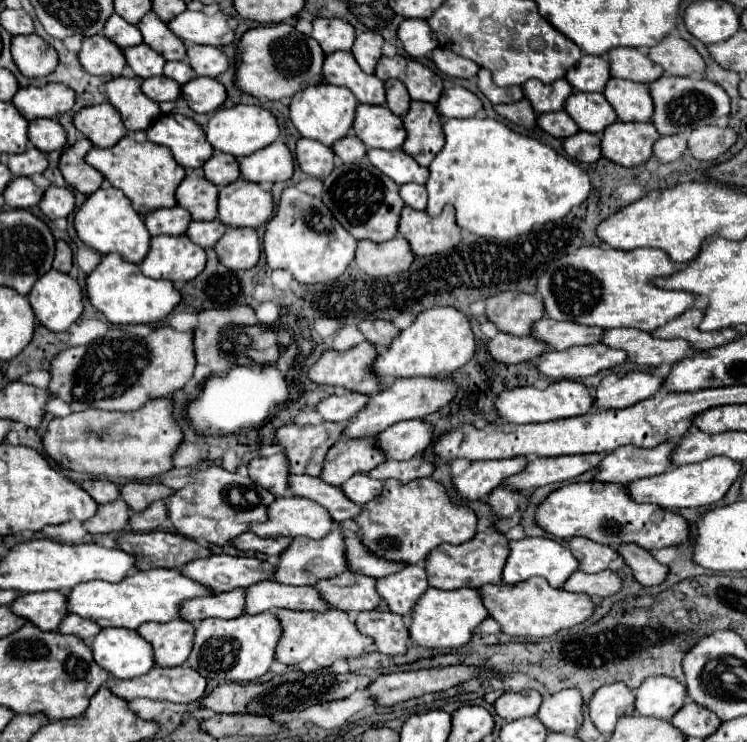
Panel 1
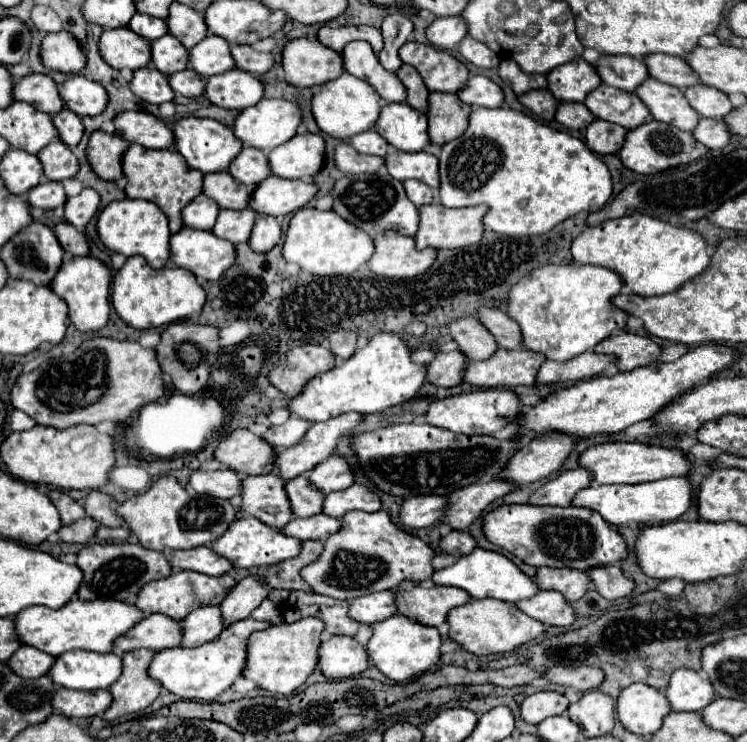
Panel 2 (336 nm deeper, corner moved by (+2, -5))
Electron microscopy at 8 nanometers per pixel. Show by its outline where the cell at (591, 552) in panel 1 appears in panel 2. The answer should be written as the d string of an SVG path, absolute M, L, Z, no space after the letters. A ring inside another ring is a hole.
M540 567L536 571L536 583L538 589L558 591L564 595L566 601L574 603L578 601L590 587L588 571L576 571L576 569L552 569L552 567Z

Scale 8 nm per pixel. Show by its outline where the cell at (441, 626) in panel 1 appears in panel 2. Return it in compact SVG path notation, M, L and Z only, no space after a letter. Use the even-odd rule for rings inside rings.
M396 613L390 619L372 625L372 637L364 649L368 653L370 663L380 673L384 673L388 679L396 683L402 683L430 671L440 659L440 645L442 645L442 637L434 627L424 627Z

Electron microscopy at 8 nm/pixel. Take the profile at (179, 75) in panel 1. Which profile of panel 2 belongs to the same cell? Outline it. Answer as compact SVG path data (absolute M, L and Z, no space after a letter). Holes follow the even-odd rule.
M208 35L196 47L190 49L188 67L198 71L204 77L212 77L236 67L230 55L230 43L218 35Z

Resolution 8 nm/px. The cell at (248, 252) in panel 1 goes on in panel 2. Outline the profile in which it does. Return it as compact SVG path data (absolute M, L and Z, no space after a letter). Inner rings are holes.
M260 215L248 243L256 253L266 253L280 241L280 237L282 237L280 221L272 215Z

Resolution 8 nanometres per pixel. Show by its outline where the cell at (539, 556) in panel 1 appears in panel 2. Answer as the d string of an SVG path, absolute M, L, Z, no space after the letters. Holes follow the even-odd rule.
M478 547L470 555L460 557L454 565L436 571L432 575L432 583L434 585L446 585L446 587L464 589L474 599L494 597L494 599L508 601L508 603L518 603L518 601L528 599L528 597L532 597L532 595L538 593L538 587L536 587L534 579L526 577L510 559L506 559L500 553L484 551L484 549L478 549Z

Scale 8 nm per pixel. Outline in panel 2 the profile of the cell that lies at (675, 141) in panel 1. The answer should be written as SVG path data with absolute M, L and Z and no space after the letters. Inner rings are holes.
M700 119L698 127L692 131L696 141L704 143L708 149L722 149L730 141L730 129L724 119Z

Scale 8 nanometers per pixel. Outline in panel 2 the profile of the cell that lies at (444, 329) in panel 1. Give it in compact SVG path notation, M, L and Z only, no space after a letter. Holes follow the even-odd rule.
M394 333L374 335L366 347L358 349L350 359L332 367L322 375L316 375L306 383L302 395L288 401L288 413L310 423L328 421L348 411L356 413L378 413L388 407L400 405L412 399L426 379L426 365L410 361L410 349L404 339Z

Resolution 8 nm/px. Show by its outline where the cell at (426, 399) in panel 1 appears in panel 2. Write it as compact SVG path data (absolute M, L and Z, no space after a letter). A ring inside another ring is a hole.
M346 413L346 415L338 415L334 419L328 419L324 423L314 423L308 433L300 439L300 443L296 443L294 447L290 449L280 449L276 451L276 457L274 457L274 465L278 467L278 475L284 479L284 481L290 481L302 473L308 473L312 467L316 467L318 463L322 463L324 459L328 459L338 443L340 437L348 435L348 431L352 431L358 423L362 421L362 415L360 413Z

